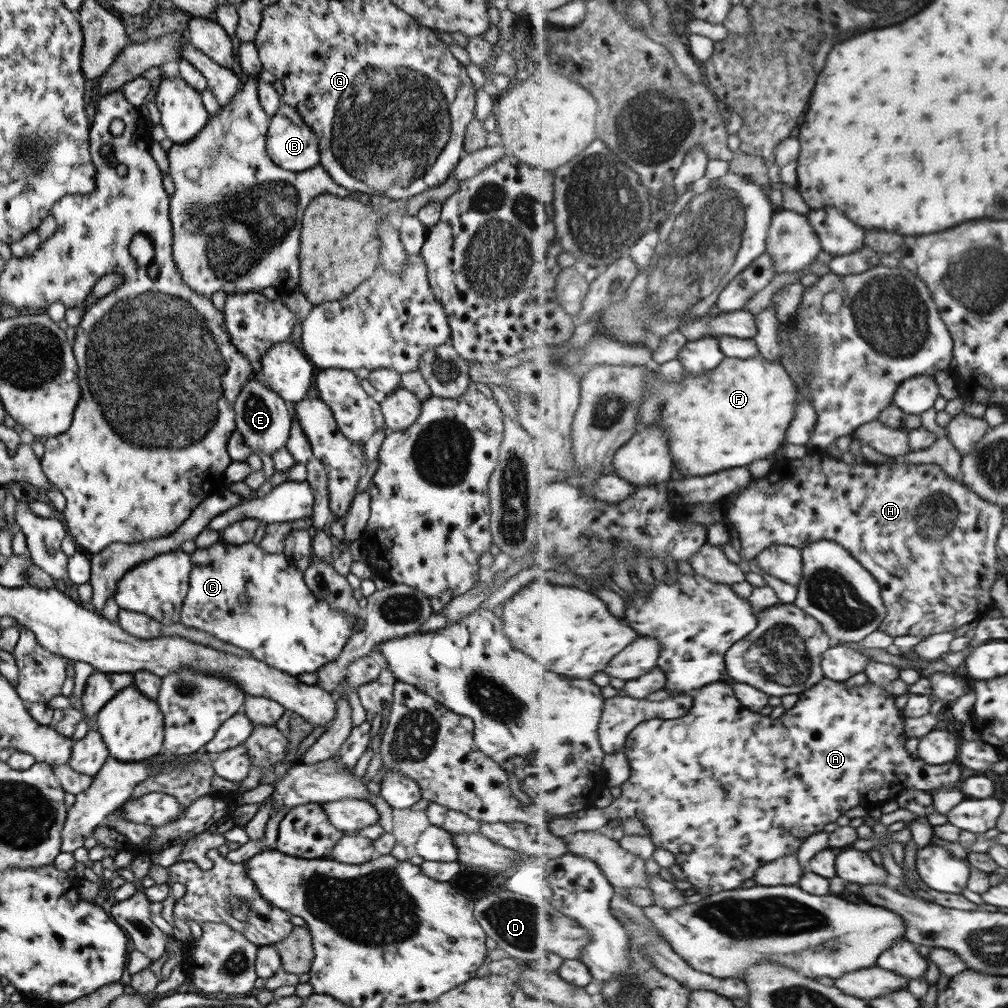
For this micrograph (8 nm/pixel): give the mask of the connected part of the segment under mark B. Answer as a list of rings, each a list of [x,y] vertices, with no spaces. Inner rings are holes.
[[[280,104],[270,118],[265,135],[265,152],[279,168],[293,172],[303,172],[319,164],[317,137],[303,122],[297,111],[290,106]]]

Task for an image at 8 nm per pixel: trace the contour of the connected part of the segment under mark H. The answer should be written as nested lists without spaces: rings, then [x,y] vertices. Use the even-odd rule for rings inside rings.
[[[813,450],[805,454],[805,460],[797,459],[790,462],[784,470],[789,473],[791,480],[789,479],[789,484],[785,484],[785,492],[781,490],[781,496],[773,496],[777,492],[777,484],[776,473],[772,473],[765,478],[754,479],[748,488],[744,488],[738,494],[725,499],[724,509],[726,510],[727,524],[737,528],[737,537],[740,541],[739,554],[742,559],[755,558],[759,553],[773,545],[789,545],[803,549],[820,540],[832,540],[841,544],[880,582],[884,603],[888,608],[888,615],[885,617],[880,630],[884,630],[894,637],[907,635],[928,637],[942,632],[953,632],[965,624],[971,624],[973,620],[981,618],[983,614],[987,614],[995,608],[995,602],[991,598],[991,588],[993,588],[996,580],[1001,580],[1002,548],[999,546],[999,533],[1005,527],[1005,516],[1001,505],[981,498],[961,480],[948,476],[937,464],[906,463],[905,461],[897,461],[894,457],[888,457],[885,462],[878,462],[873,465],[868,462],[847,464],[841,460],[841,457],[833,457],[821,450]]]

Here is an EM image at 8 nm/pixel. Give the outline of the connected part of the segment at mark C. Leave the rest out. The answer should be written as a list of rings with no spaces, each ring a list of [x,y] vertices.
[[[219,541],[207,547],[196,548],[190,554],[190,561],[192,567],[189,571],[188,589],[180,608],[180,623],[207,632],[217,640],[233,644],[241,650],[247,650],[253,658],[291,676],[316,671],[335,660],[346,640],[364,626],[363,617],[356,620],[338,608],[331,608],[326,602],[317,600],[309,592],[294,560],[283,553],[263,552],[261,547],[251,541],[239,545]]]

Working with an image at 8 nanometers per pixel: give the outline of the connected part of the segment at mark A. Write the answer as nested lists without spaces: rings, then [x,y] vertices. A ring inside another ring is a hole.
[[[825,677],[813,688],[798,695],[799,699],[793,707],[785,710],[779,718],[771,716],[761,716],[748,709],[738,698],[734,691],[733,684],[729,685],[725,681],[708,684],[695,691],[693,710],[689,716],[683,716],[679,720],[649,720],[645,724],[639,724],[633,734],[628,736],[628,742],[623,751],[628,756],[631,765],[631,777],[620,788],[621,796],[617,797],[606,808],[587,808],[565,812],[563,816],[555,821],[551,821],[549,828],[552,833],[559,838],[567,837],[569,833],[578,833],[589,830],[602,830],[607,827],[609,820],[623,820],[625,818],[640,819],[643,824],[651,829],[652,843],[659,848],[666,849],[675,856],[675,863],[681,867],[685,878],[693,884],[692,891],[697,892],[703,898],[723,892],[733,888],[739,888],[745,880],[753,879],[756,871],[764,864],[772,863],[774,860],[783,859],[785,856],[798,855],[799,848],[813,834],[823,832],[827,824],[836,823],[841,816],[845,816],[851,808],[856,806],[866,809],[881,809],[885,804],[896,800],[903,790],[915,789],[931,794],[937,789],[957,790],[963,781],[963,770],[960,763],[950,762],[944,765],[927,764],[918,754],[913,757],[909,750],[905,748],[908,737],[905,735],[905,713],[904,709],[897,708],[895,696],[889,687],[877,686],[868,681],[859,687],[847,687],[843,682],[837,682]],[[689,844],[692,847],[689,854],[681,852],[681,846]]]

